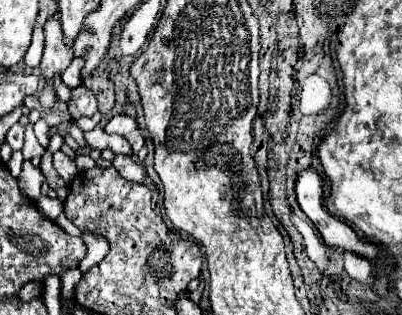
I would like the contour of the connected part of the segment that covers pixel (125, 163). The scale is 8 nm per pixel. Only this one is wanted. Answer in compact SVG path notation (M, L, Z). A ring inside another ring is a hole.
M116 155L116 157L112 159L112 167L118 169L118 173L120 173L124 179L134 181L134 183L142 183L144 177L146 177L144 167L142 167L140 163L132 161L132 159L126 157L126 155Z

